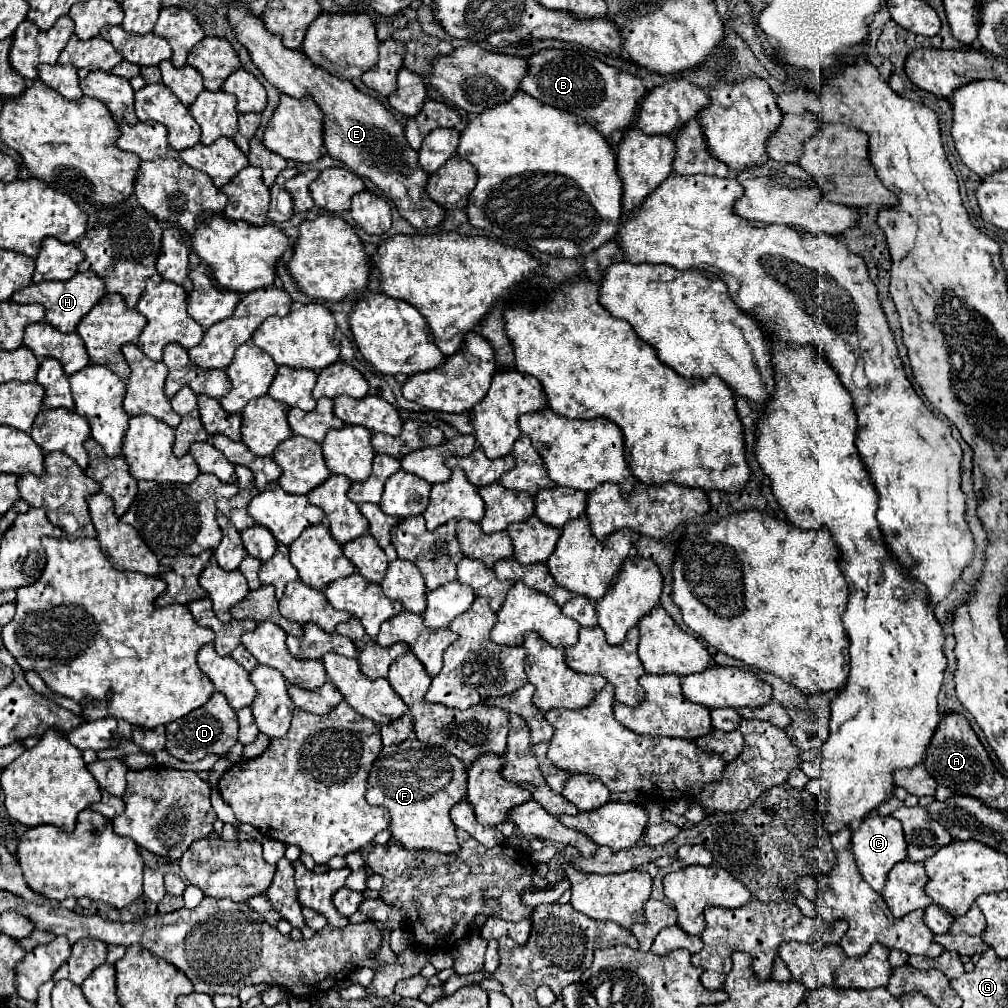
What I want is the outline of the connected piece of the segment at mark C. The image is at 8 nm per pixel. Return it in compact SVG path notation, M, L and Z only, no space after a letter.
M870 814L870 818L864 818L860 828L852 836L852 854L856 858L856 864L858 864L862 878L876 892L880 892L886 882L886 874L892 870L892 866L906 858L906 840L904 840L902 824L892 816Z

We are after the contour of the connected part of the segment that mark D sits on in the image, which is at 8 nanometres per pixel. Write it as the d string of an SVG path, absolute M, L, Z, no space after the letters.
M214 692L212 698L190 712L188 716L166 724L166 752L182 762L198 762L206 754L224 754L238 742L238 720L236 712L230 708L226 698L220 692Z

